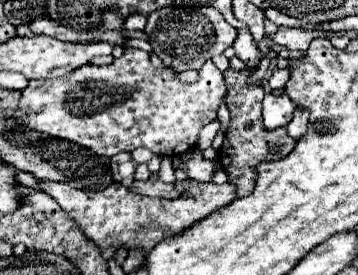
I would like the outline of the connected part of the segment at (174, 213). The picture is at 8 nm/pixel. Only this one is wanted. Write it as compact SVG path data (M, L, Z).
M193 179L175 181L175 189L179 193L189 193L189 197L177 197L177 199L153 199L139 193L133 193L131 189L123 187L121 183L111 183L111 187L105 187L103 191L81 191L73 189L67 183L43 183L39 181L41 191L51 195L59 207L77 223L77 227L83 231L83 235L93 241L99 249L139 249L145 257L147 253L161 241L173 235L179 235L181 231L187 231L197 221L205 219L207 215L227 207L237 197L233 183L197 183Z

